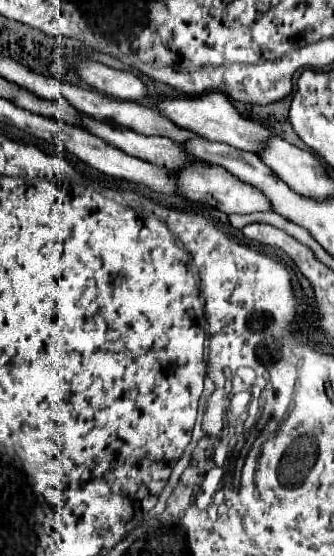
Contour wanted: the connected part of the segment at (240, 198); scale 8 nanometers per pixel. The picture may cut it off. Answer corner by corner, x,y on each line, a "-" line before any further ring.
191,165
185,167
177,173
173,173
177,179
179,195
183,195
189,201
199,201
205,205
211,205
227,215
231,213
255,213
255,211
273,211
271,201
257,189
251,187
249,183
243,183
235,179
227,169
217,167
217,165

